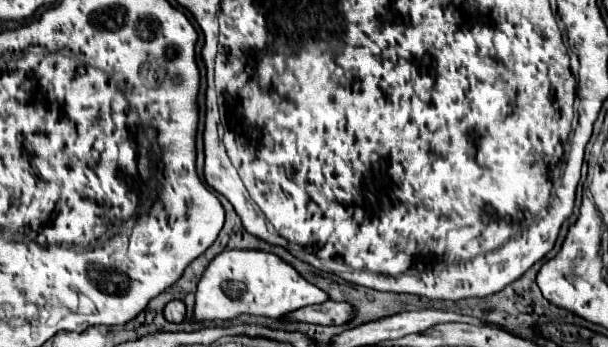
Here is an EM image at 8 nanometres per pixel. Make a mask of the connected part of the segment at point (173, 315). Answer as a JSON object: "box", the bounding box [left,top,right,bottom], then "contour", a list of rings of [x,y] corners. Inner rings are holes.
{"box":[163,300,187,322],"contour":[[[171,300],[165,304],[163,308],[163,314],[169,322],[183,322],[185,320],[185,312],[187,312],[187,306],[183,300]]]}

